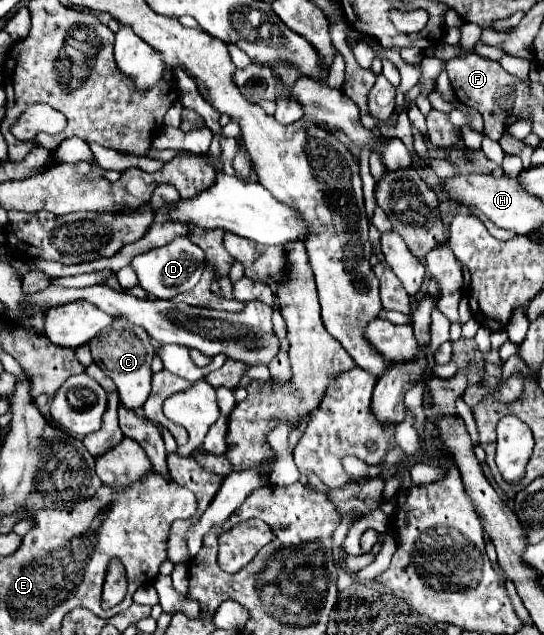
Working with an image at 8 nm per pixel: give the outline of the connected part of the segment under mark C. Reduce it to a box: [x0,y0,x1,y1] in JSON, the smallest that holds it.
[90,322,154,410]

